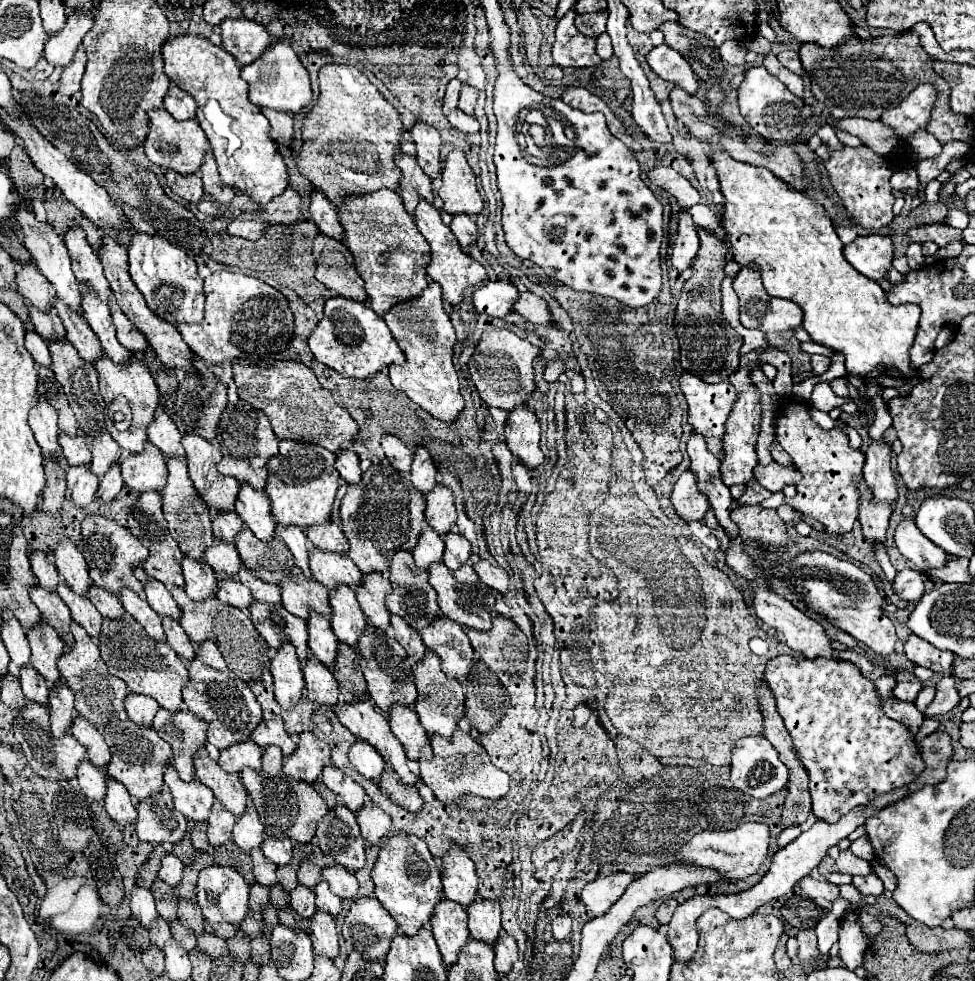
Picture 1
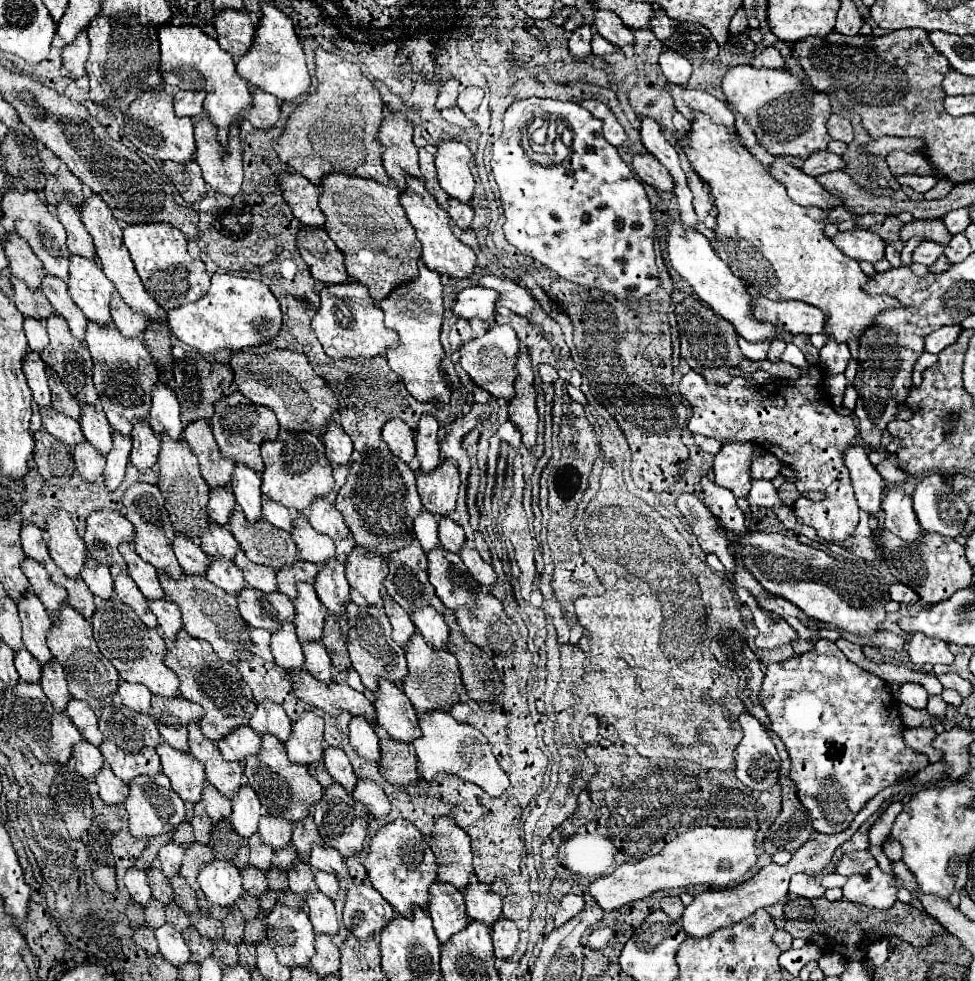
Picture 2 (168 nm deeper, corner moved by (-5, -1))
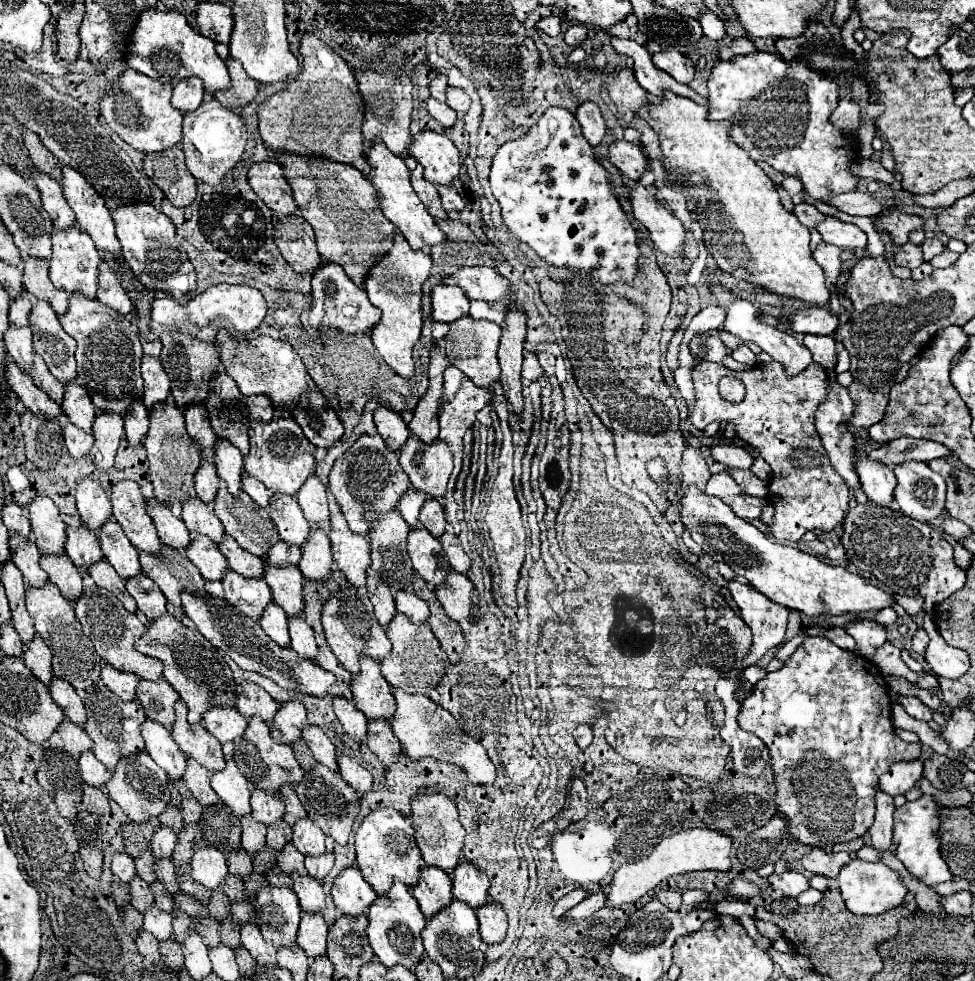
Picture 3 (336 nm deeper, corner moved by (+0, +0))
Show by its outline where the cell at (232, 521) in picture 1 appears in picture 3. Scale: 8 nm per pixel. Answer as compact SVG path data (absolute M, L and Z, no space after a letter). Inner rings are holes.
M202 459L196 475L194 475L194 489L196 495L204 501L204 503L212 503L216 497L216 491L220 487L220 479L216 475L216 467L212 461Z

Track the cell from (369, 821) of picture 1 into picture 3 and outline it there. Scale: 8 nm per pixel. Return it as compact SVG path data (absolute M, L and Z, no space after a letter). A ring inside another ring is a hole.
M338 753L336 761L338 761L338 773L350 783L352 789L362 791L362 793L370 791L370 787L372 787L372 775L362 765L358 765L356 761L352 761L350 757L346 757L342 753Z

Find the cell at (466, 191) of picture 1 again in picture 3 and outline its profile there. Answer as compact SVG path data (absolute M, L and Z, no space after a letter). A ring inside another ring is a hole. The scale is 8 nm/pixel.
M430 129L412 137L408 155L424 167L424 177L434 185L452 185L452 179L460 171L456 145L446 135Z

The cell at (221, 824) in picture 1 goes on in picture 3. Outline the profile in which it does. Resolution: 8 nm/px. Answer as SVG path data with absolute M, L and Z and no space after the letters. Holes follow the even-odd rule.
M186 757L186 769L182 779L186 781L188 789L192 791L192 795L198 799L198 803L202 807L206 805L214 805L218 801L218 795L214 793L214 789L210 787L210 777L208 777L208 769L204 769L200 763L192 761L190 757Z

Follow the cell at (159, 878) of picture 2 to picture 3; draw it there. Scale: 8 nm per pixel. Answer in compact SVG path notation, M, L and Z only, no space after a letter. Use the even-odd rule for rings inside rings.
M142 851L136 859L136 873L148 881L148 883L154 883L156 881L156 859L150 851Z

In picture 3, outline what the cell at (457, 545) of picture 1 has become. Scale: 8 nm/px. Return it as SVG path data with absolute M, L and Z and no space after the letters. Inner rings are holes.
M428 499L420 509L420 523L434 535L440 537L444 533L446 521L444 521L444 509L436 499Z

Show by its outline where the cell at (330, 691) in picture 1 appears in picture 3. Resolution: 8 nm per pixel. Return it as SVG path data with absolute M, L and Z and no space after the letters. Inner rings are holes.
M292 617L290 619L290 647L306 659L314 659L318 653L318 645L314 641L314 631L312 627L304 621L304 617Z

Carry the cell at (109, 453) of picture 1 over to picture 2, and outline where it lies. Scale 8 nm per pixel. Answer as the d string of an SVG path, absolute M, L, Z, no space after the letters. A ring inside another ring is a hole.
M81 406L79 424L85 438L99 450L101 456L107 456L113 448L113 432L101 406Z

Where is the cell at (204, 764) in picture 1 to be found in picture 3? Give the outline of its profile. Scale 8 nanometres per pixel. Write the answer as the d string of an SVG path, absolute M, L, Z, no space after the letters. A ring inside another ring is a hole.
M182 699L176 701L174 711L176 711L176 721L172 725L172 737L178 743L178 747L184 751L184 755L196 759L210 773L216 769L222 771L224 755L218 739L212 737L202 723L186 721L186 703Z

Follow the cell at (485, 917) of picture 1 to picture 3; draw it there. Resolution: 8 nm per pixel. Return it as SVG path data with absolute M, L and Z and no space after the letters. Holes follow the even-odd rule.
M460 861L450 873L452 895L458 901L468 903L472 909L482 907L488 897L488 875L480 871L474 863Z

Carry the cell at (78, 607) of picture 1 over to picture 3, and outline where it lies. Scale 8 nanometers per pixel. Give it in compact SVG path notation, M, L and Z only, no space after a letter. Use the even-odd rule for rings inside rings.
M44 553L40 557L40 567L48 573L48 581L54 583L68 601L74 603L80 597L82 577L80 577L80 571L76 569L76 565L68 559L68 555Z

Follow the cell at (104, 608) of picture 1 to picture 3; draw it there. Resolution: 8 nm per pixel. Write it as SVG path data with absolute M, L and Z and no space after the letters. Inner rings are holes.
M82 521L78 527L66 527L64 551L74 561L74 565L82 571L86 571L92 561L102 559L98 537L88 527L84 527Z

